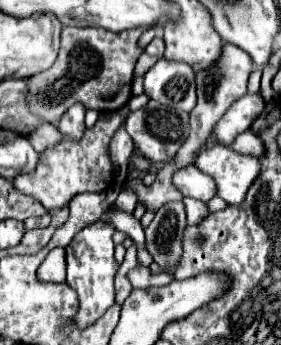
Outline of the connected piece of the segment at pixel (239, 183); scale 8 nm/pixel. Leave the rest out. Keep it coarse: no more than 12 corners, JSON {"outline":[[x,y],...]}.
{"outline":[[214,144],[196,168],[216,180],[218,196],[242,204],[260,160]]}

